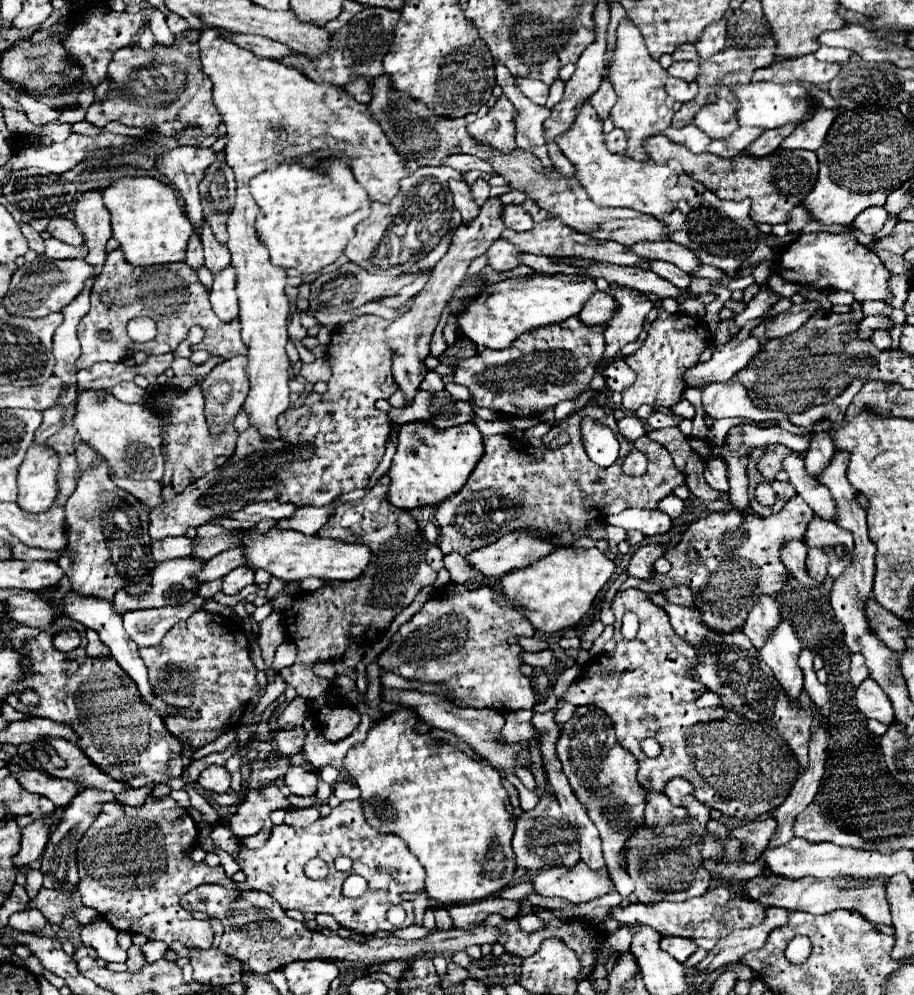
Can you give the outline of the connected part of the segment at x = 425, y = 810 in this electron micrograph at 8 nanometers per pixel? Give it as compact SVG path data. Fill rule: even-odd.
M399 705L397 709L391 709L391 711L385 711L385 715L381 719L377 719L369 733L367 733L367 739L363 743L357 743L349 749L343 765L345 769L349 771L349 775L355 779L357 787L361 789L361 799L365 801L363 803L363 813L365 813L365 819L367 823L381 831L381 833L391 833L391 835L397 835L401 837L409 851L419 859L419 863L423 865L423 869L427 871L427 881L425 881L425 889L429 893L431 899L437 899L439 903L443 905L449 905L449 903L463 903L463 901L473 901L473 899L485 899L497 891L501 891L503 887L507 887L511 883L511 877L513 877L513 871L515 871L515 863L513 863L513 849L511 849L511 837L513 837L513 807L509 803L509 793L507 789L503 787L503 779L499 775L497 769L493 769L491 765L485 765L477 759L471 759L467 757L463 751L459 751L453 743L449 741L437 741L433 739L429 733L417 733L417 725L419 725L419 715L405 707L405 705Z

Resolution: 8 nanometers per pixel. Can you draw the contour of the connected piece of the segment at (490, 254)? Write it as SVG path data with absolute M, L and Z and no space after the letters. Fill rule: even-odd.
M497 239L489 249L487 249L487 265L495 271L509 271L519 265L519 255L521 251L515 249L511 243Z

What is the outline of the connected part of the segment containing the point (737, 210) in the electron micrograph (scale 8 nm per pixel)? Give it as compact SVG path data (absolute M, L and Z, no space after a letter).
M583 101L571 127L555 137L563 155L577 167L577 179L599 207L627 207L657 217L669 227L671 241L691 249L701 263L713 265L727 275L735 275L741 259L749 257L759 239L757 225L749 219L749 199L723 201L701 183L693 181L677 159L659 165L653 161L637 161L623 153L611 153L605 145L603 121L589 101Z

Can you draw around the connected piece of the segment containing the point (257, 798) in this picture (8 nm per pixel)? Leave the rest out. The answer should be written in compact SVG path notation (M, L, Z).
M267 783L263 787L249 789L243 805L229 821L233 835L237 839L255 835L277 809L291 809L291 803L287 803L287 797L281 793L277 783Z

